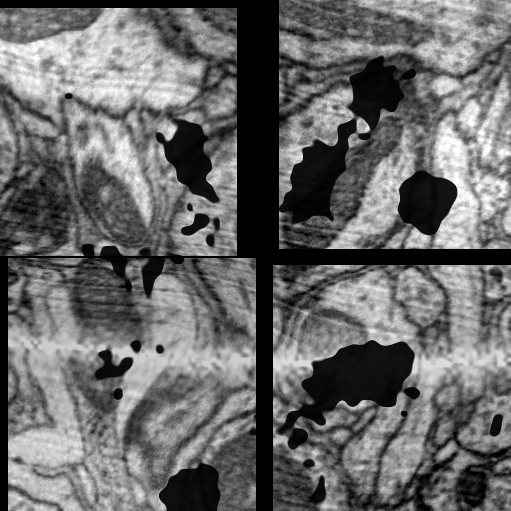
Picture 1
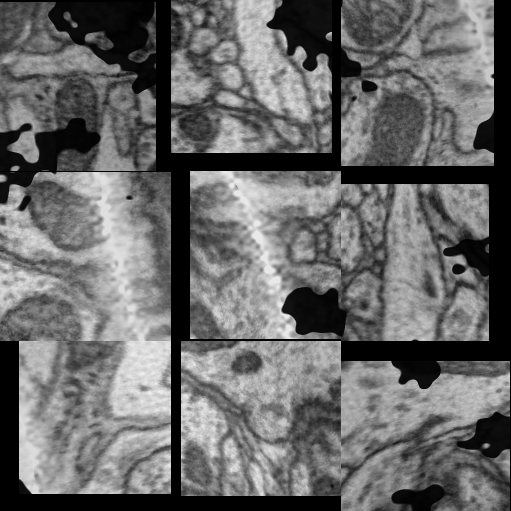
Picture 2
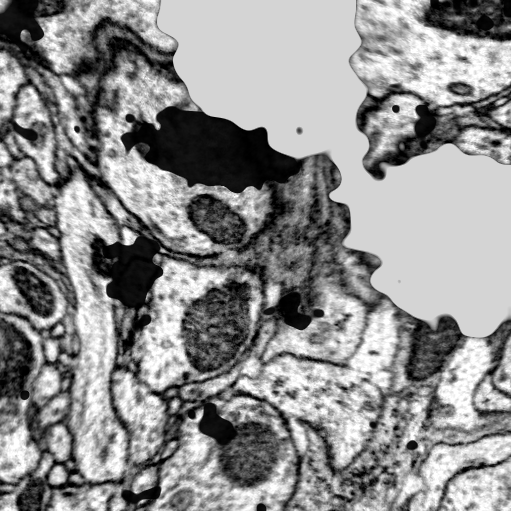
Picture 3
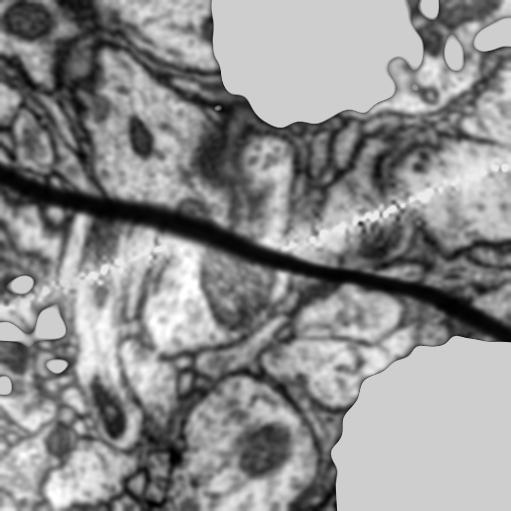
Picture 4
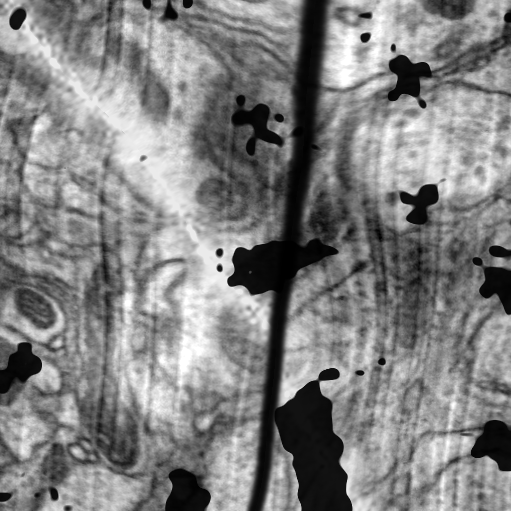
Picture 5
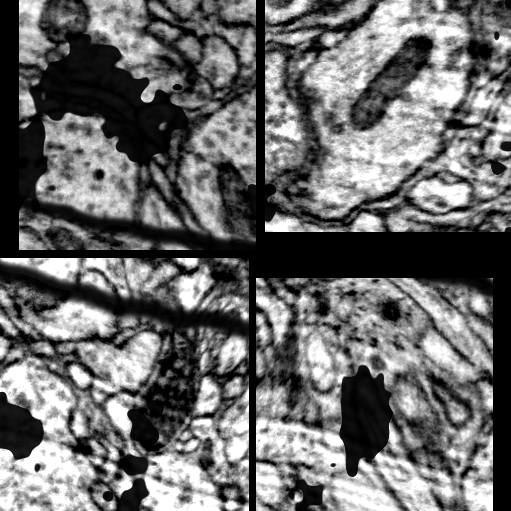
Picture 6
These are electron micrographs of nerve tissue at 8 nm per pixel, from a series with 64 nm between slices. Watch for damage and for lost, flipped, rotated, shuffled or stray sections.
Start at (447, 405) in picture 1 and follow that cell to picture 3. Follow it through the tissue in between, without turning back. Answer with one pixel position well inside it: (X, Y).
(58, 408)

